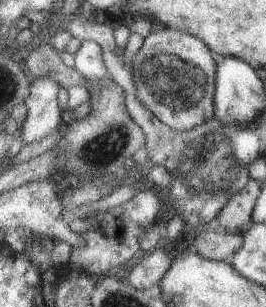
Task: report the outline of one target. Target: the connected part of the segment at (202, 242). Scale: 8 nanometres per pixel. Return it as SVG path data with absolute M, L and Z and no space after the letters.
M226 229L218 231L204 230L196 237L193 247L189 250L207 259L217 261L228 261L230 257L243 249L246 240L246 230L228 231Z

